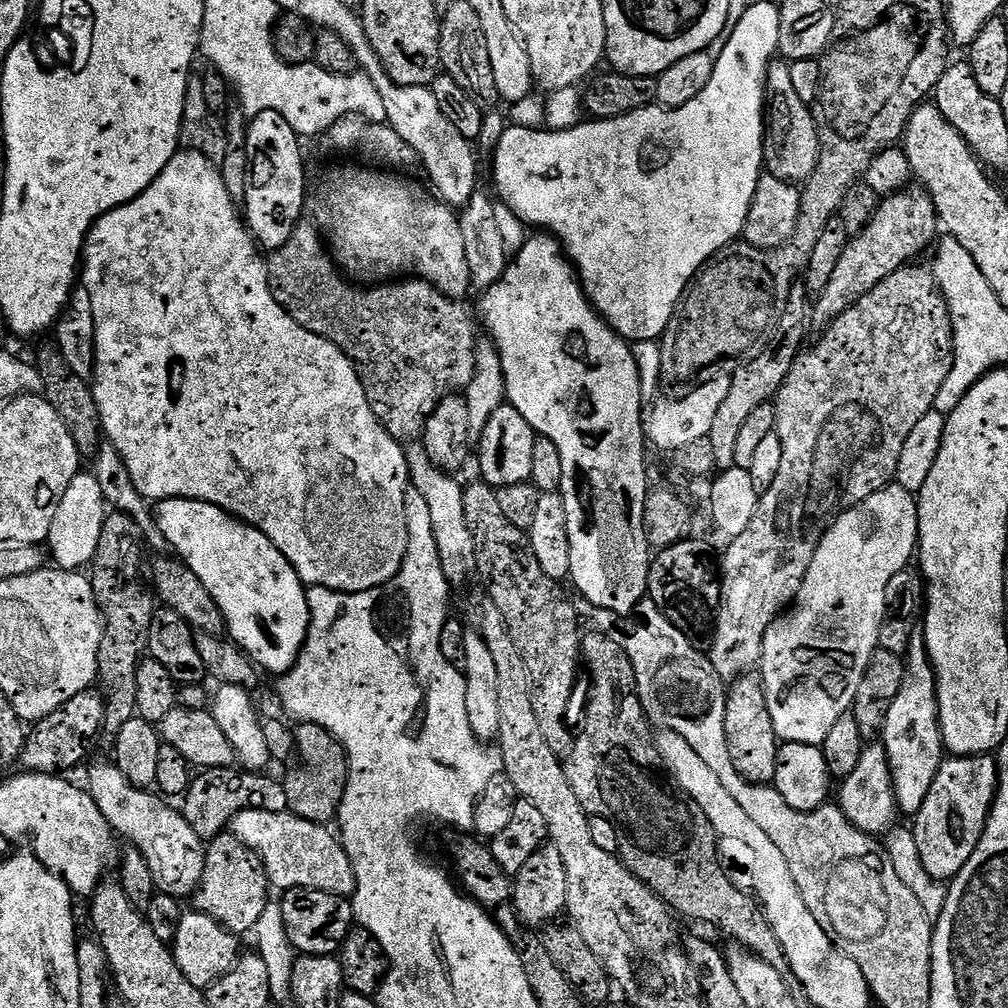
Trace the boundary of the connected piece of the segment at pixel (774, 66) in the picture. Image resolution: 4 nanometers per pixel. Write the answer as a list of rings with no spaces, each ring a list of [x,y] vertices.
[[[776,58],[768,65],[766,89],[766,127],[764,130],[764,162],[767,175],[789,182],[807,182],[816,173],[820,161],[820,131],[816,128],[813,109],[794,91],[790,79],[790,63]]]

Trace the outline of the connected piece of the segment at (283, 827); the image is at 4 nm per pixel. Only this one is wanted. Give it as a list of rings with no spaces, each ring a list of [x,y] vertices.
[[[246,810],[232,819],[230,832],[235,839],[241,840],[251,852],[256,853],[264,863],[269,885],[273,889],[287,890],[289,888],[313,888],[326,890],[335,896],[351,898],[356,893],[356,879],[350,858],[343,844],[335,835],[328,833],[323,824],[306,822],[306,818],[298,818],[291,812],[267,812],[266,810]]]

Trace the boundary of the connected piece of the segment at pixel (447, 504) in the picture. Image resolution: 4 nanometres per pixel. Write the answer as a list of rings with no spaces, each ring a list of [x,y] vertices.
[[[416,442],[412,446],[413,448],[409,447],[406,452],[410,484],[417,487],[419,493],[426,498],[433,522],[434,538],[437,539],[438,554],[441,555],[442,570],[445,571],[445,578],[449,583],[452,586],[458,586],[463,580],[474,576],[476,572],[476,547],[474,538],[466,526],[464,507],[462,506],[464,488],[456,481],[455,475],[444,472],[437,464],[432,463],[423,443]]]

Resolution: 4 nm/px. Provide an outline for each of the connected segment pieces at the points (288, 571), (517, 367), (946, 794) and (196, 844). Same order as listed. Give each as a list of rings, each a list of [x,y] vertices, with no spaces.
[[[173,498],[159,501],[155,508],[156,524],[160,527],[161,534],[168,539],[169,546],[173,548],[171,551],[184,561],[186,567],[194,570],[194,574],[198,574],[202,586],[206,586],[214,602],[218,602],[224,615],[227,635],[265,673],[283,674],[293,668],[300,658],[300,651],[303,650],[308,637],[310,626],[308,593],[306,585],[298,578],[294,566],[286,562],[278,546],[274,546],[274,542],[270,542],[266,534],[251,528],[249,524],[237,520],[226,510],[210,502]]]
[[[551,234],[532,235],[525,239],[524,245],[509,259],[508,267],[502,274],[501,280],[483,293],[484,301],[480,304],[480,312],[484,315],[485,326],[488,327],[487,335],[500,355],[508,391],[507,403],[516,407],[518,414],[522,414],[522,418],[530,422],[537,436],[552,439],[558,448],[559,457],[562,458],[562,482],[559,494],[566,506],[566,530],[570,534],[570,584],[573,584],[594,607],[628,618],[635,613],[641,600],[645,599],[650,563],[650,545],[646,527],[646,509],[650,504],[650,483],[648,484],[648,464],[644,461],[646,420],[642,412],[640,416],[640,368],[636,365],[635,354],[628,349],[631,348],[629,341],[623,336],[616,335],[615,330],[600,317],[599,312],[589,302],[567,255],[562,251],[560,241]]]
[[[985,754],[982,756],[953,756],[949,755],[940,764],[938,774],[934,778],[934,782],[930,786],[930,794],[926,794],[926,802],[922,802],[922,810],[918,810],[914,814],[914,820],[916,824],[911,825],[912,833],[916,839],[916,845],[918,846],[918,858],[922,858],[922,866],[926,866],[926,874],[930,874],[930,878],[941,882],[950,882],[955,876],[962,870],[962,866],[966,866],[966,862],[970,862],[970,854],[974,854],[974,850],[978,846],[978,842],[982,838],[984,833],[984,827],[988,821],[988,815],[992,809],[992,803],[996,801],[996,782],[998,779],[998,764],[991,755]]]
[[[112,762],[96,764],[89,770],[86,791],[92,795],[98,810],[102,810],[102,816],[117,837],[124,839],[125,836],[131,847],[142,850],[142,858],[146,858],[150,874],[154,874],[157,892],[177,898],[191,897],[195,893],[204,873],[206,844],[198,838],[198,834],[194,834],[179,807],[171,808],[168,805],[171,803],[159,795],[156,797],[155,791],[136,788]]]

